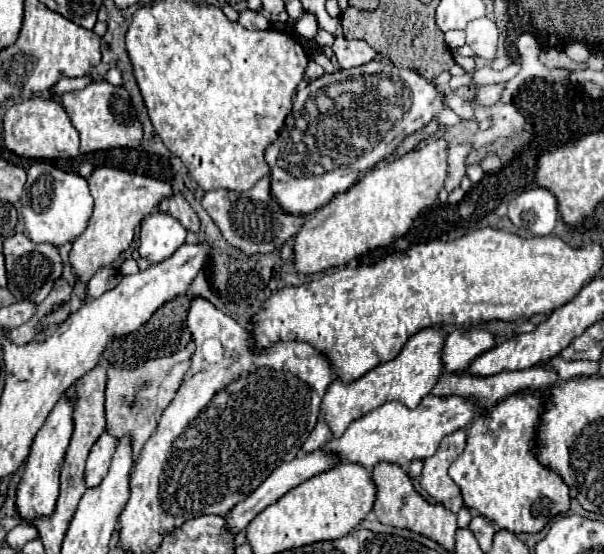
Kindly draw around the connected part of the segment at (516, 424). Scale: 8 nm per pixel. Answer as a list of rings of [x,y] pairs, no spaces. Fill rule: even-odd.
[[[548,387],[540,389],[524,389],[516,391],[504,399],[500,399],[490,413],[478,415],[468,427],[468,443],[462,455],[450,465],[450,477],[458,483],[462,491],[464,505],[480,515],[486,515],[498,529],[508,529],[512,533],[538,533],[544,525],[560,513],[570,509],[570,489],[562,481],[562,477],[544,467],[536,457],[536,427],[540,425],[540,415],[544,411],[544,395]]]

